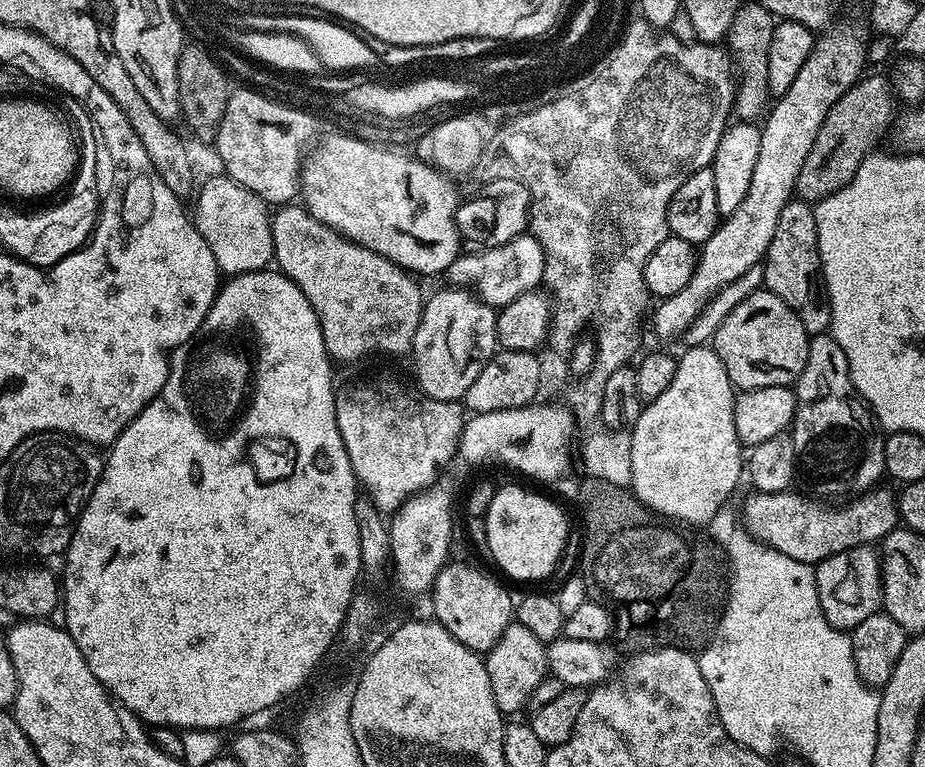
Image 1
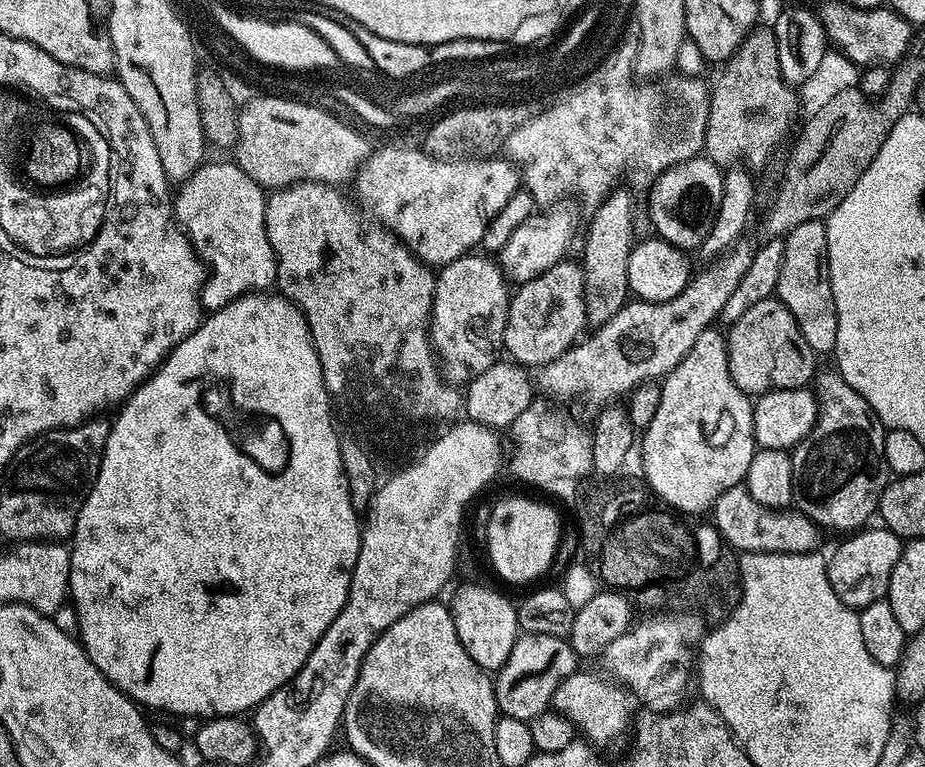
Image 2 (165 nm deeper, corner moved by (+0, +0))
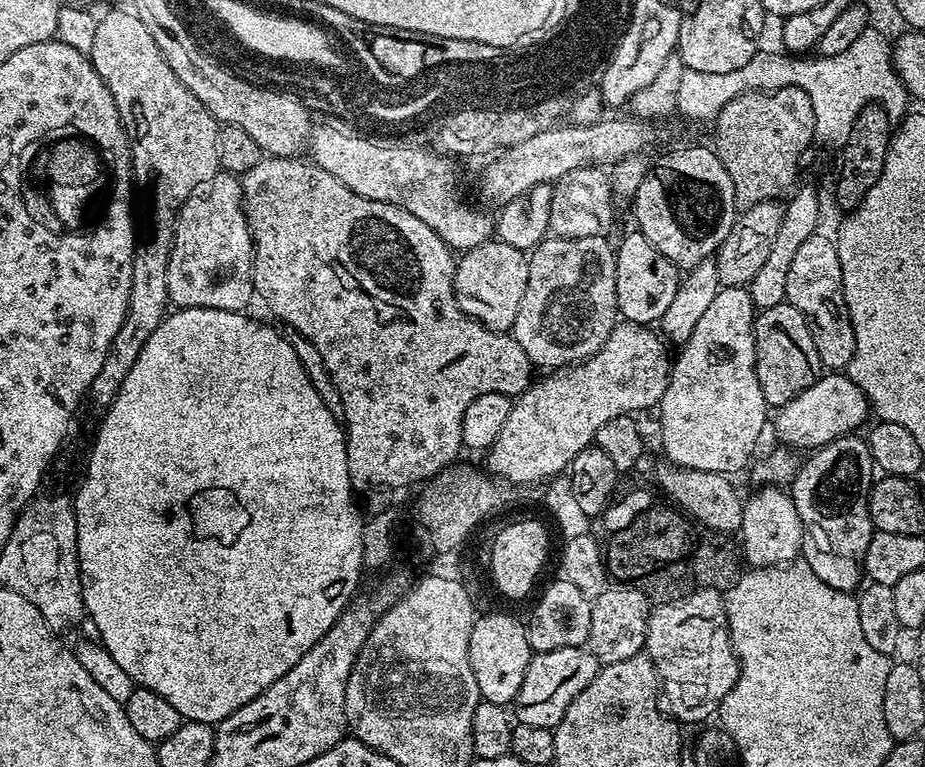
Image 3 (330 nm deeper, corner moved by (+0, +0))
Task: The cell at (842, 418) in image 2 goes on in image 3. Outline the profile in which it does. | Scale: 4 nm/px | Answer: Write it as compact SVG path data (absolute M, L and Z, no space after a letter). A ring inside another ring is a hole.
M863 435L840 436L809 456L812 457L805 464L803 461L797 467L790 485L790 495L804 527L802 559L826 586L855 593L861 587L860 580L865 579L864 555L874 531L868 509L868 495L874 483L870 446Z

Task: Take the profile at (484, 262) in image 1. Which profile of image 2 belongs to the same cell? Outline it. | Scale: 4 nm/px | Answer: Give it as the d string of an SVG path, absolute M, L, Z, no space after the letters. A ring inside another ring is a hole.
M564 202L533 212L530 218L526 218L526 222L522 222L522 226L518 226L518 230L514 230L514 234L510 234L510 242L506 242L506 246L498 254L498 263L505 277L522 285L550 270L550 266L560 263L569 255L568 247L572 244L575 232L576 216Z

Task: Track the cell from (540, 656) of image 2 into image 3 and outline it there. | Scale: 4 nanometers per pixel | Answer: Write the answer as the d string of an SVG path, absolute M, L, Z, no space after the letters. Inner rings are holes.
M563 648L538 652L526 666L526 678L522 678L522 690L518 690L514 701L514 716L526 726L542 726L555 729L562 722L570 702L594 682L601 670L601 663L593 652L583 648Z

